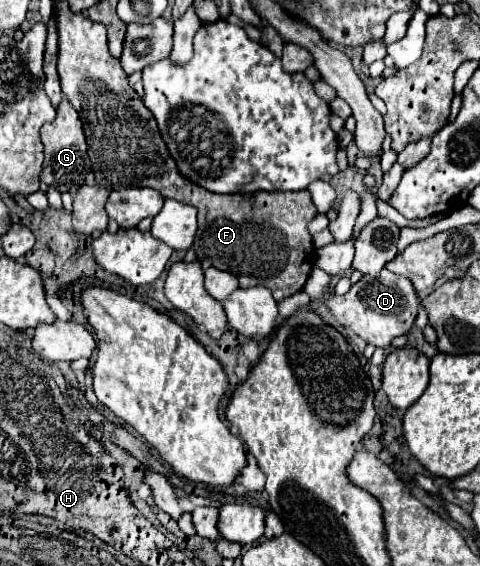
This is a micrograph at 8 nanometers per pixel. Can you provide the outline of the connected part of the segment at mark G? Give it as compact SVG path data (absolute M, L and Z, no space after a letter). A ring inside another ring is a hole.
M61 102L57 106L57 118L41 128L41 142L45 146L45 162L43 162L43 172L41 172L41 182L47 186L55 186L61 194L63 192L73 192L79 186L85 184L87 174L91 172L91 160L87 156L87 144L81 128L79 114L69 106L69 102Z

